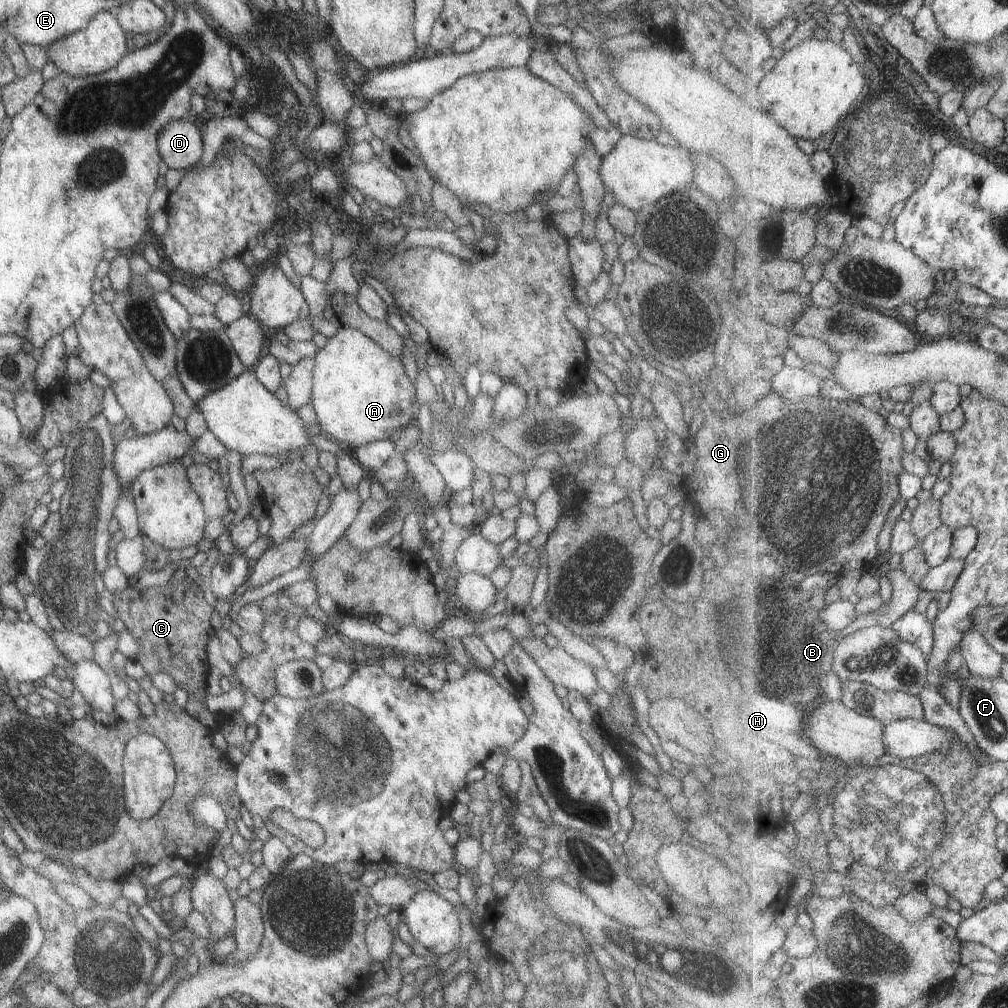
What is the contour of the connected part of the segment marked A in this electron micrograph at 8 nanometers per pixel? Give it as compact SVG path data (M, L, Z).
M337 329L325 346L318 349L313 359L309 404L315 412L317 431L337 442L342 448L352 451L357 447L377 440L390 439L394 432L410 425L418 414L414 387L403 371L400 358L389 356L373 340L353 330Z

